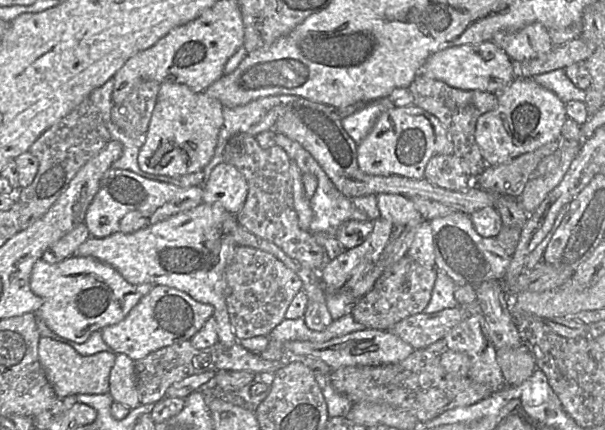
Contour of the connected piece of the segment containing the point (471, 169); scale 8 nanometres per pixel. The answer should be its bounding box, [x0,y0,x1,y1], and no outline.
[408,73,497,176]

